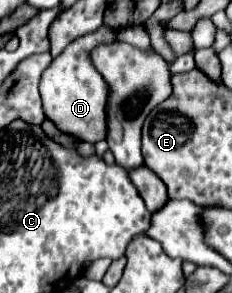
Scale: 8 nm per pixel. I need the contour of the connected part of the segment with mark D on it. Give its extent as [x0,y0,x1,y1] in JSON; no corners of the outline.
[39,25,117,143]

